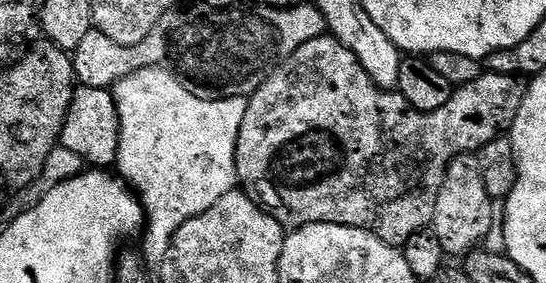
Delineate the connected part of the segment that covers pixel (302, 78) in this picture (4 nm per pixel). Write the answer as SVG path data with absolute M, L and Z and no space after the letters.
M325 35L310 39L310 43L302 43L294 55L290 55L273 71L270 79L258 87L251 97L247 98L246 119L242 119L242 131L238 131L238 147L236 148L236 179L239 188L258 202L285 230L300 229L304 225L317 225L318 223L330 223L331 225L349 225L355 229L366 231L387 245L402 247L410 235L429 228L434 219L434 207L438 203L438 191L444 182L444 171L458 155L463 153L475 154L486 143L490 143L501 135L507 134L512 128L514 119L522 107L522 99L526 92L526 85L519 76L508 71L484 71L474 83L466 83L459 86L453 92L450 103L446 107L438 107L433 113L418 111L407 101L399 91L385 91L379 89L366 75L362 63L354 55L354 51L338 40L337 37Z

